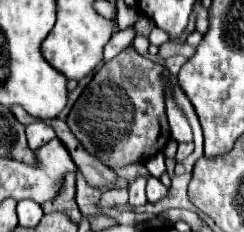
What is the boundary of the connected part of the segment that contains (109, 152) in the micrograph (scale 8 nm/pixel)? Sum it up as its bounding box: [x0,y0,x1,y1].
[68,45,170,167]

